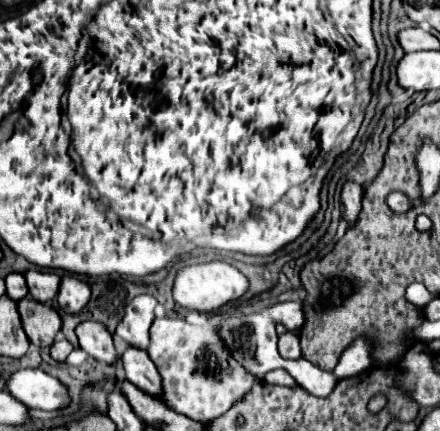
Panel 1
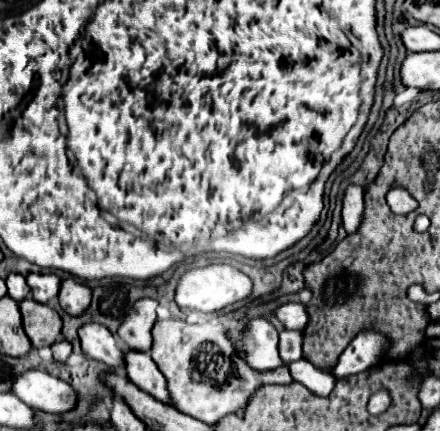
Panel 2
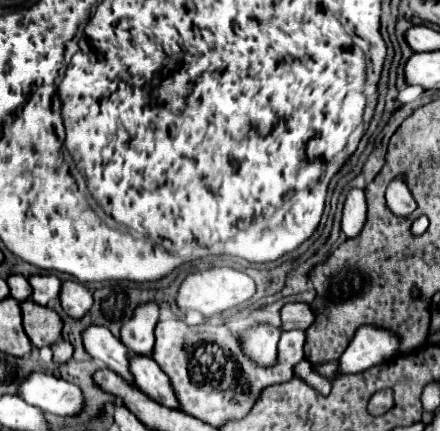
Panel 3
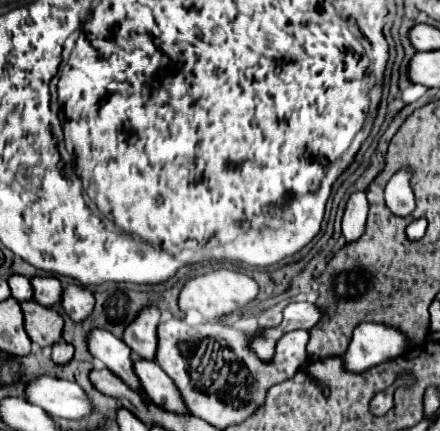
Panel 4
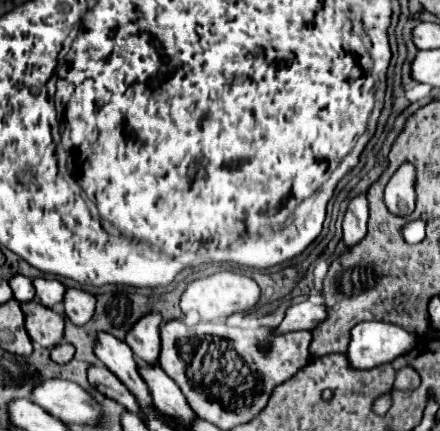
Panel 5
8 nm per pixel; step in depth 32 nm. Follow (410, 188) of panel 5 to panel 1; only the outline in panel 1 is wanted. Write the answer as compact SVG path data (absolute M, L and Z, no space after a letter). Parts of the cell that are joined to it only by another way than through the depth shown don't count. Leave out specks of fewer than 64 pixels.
M394 192L394 194L390 194L388 198L386 198L386 204L394 210L394 212L406 212L408 208L410 208L410 200L402 194L402 192Z

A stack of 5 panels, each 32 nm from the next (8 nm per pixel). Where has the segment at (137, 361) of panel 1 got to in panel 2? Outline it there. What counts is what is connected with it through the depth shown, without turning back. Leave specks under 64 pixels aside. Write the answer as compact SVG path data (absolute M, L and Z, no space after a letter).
M128 350L124 354L126 364L126 376L132 384L136 384L140 390L148 392L156 400L170 404L170 394L166 390L166 380L156 368L154 360L148 356L148 352L132 352Z

